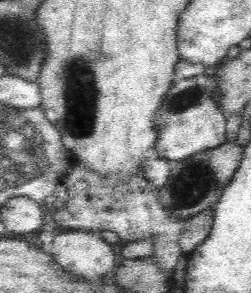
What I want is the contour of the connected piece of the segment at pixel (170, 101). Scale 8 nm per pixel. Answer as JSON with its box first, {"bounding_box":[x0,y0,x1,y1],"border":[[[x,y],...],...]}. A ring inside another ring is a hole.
{"bounding_box":[153,74,227,162],"border":[[[202,74],[174,80],[153,118],[157,134],[153,147],[160,158],[180,162],[184,158],[190,158],[227,142],[225,135],[227,117],[219,109],[219,103],[210,97],[214,88],[217,88],[215,75]]]}

